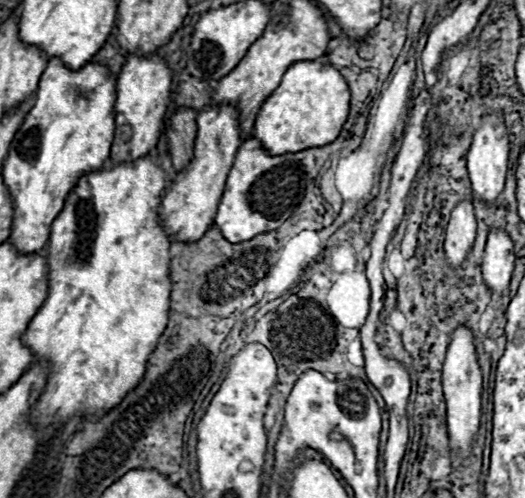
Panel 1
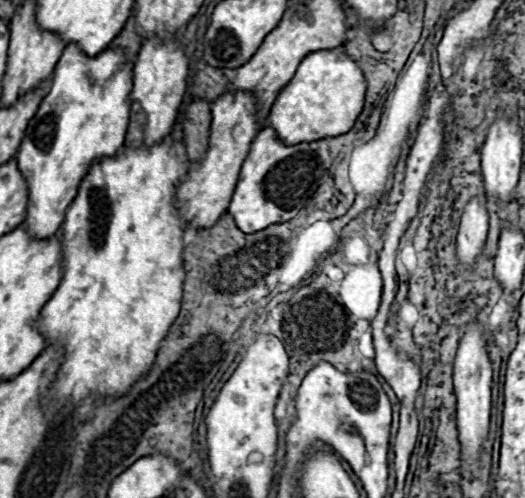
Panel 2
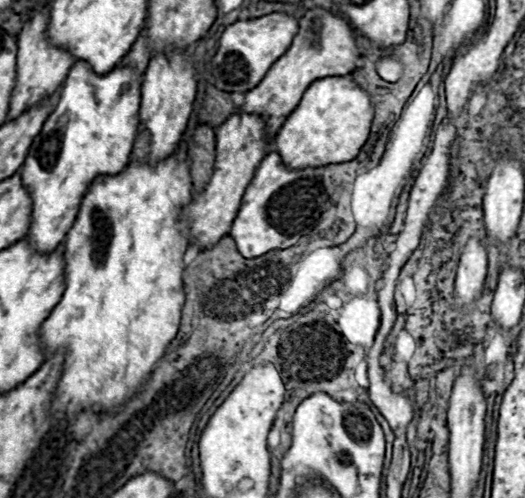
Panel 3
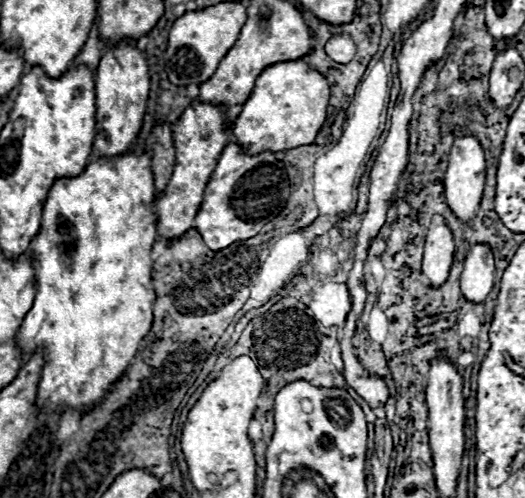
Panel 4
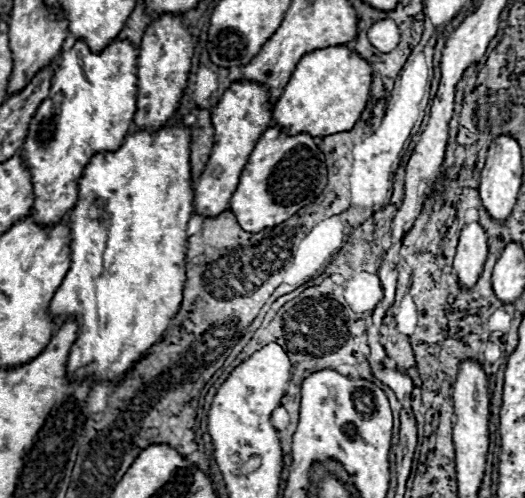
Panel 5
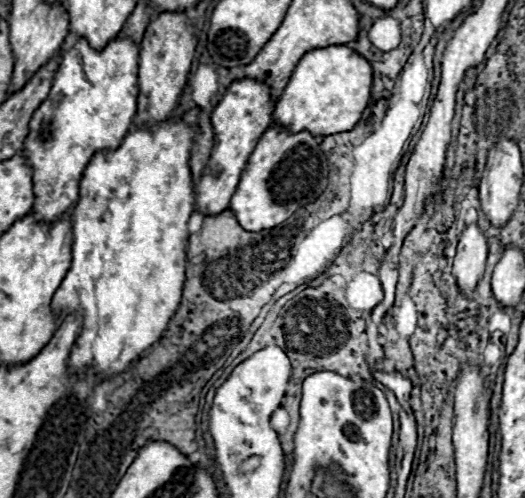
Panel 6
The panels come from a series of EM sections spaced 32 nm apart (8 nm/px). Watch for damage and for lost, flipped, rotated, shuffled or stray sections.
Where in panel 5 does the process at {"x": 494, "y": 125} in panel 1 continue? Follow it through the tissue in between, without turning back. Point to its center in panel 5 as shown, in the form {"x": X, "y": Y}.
{"x": 501, "y": 181}

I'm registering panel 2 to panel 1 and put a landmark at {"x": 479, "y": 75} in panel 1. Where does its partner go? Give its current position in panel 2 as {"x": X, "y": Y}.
{"x": 494, "y": 68}

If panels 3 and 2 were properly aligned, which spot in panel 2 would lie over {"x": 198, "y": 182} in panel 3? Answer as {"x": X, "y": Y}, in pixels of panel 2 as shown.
{"x": 195, "y": 159}

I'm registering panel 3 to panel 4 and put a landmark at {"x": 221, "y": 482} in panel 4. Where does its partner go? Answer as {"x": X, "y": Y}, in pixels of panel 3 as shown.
{"x": 235, "y": 490}

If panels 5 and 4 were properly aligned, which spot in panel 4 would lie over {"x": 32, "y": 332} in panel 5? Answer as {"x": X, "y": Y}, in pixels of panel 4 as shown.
{"x": 3, "y": 358}

